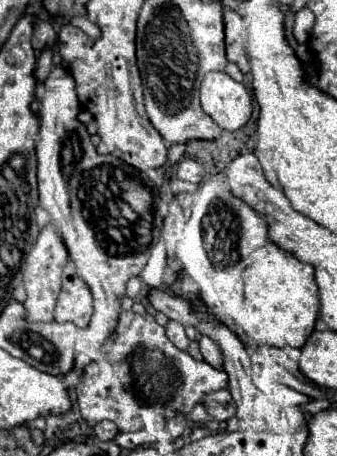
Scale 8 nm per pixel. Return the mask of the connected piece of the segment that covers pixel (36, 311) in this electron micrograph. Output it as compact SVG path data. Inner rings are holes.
M47 223L45 227L41 227L35 245L29 249L25 269L23 269L23 285L27 291L25 301L23 301L25 319L29 321L51 321L53 319L53 303L61 289L61 273L67 261L69 261L69 251L65 247L65 241L61 239L61 233L57 231L53 223Z

